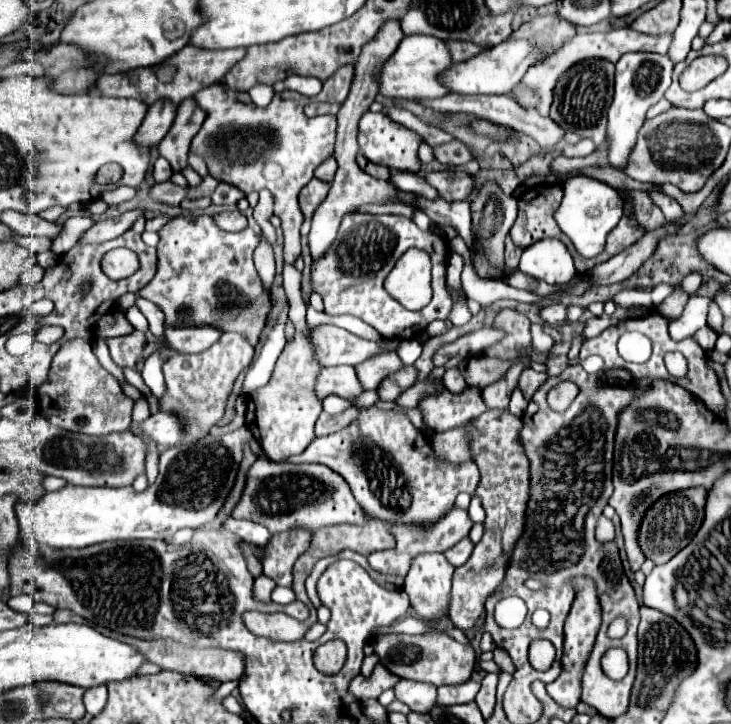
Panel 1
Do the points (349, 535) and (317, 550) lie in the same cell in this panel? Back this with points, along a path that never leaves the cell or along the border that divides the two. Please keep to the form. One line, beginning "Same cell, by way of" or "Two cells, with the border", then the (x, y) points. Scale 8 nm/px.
Same cell, by way of (331, 541)

